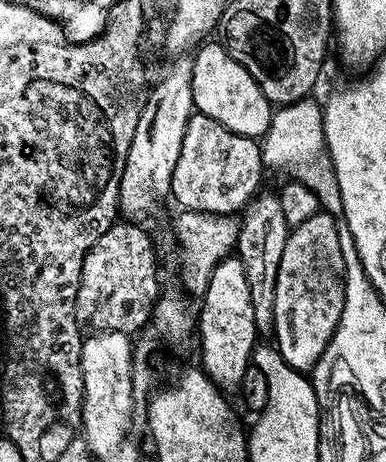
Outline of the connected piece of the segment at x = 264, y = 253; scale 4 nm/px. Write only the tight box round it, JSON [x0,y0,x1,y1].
[235,193,289,335]

